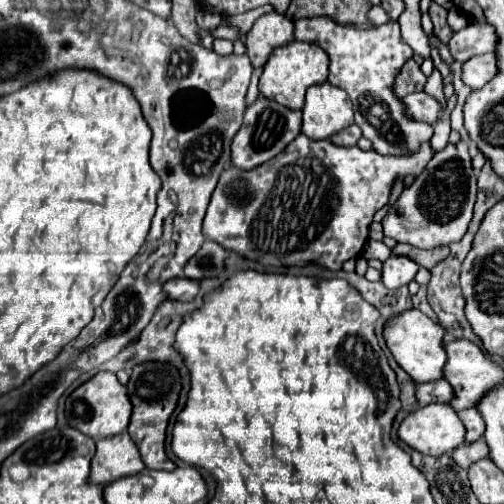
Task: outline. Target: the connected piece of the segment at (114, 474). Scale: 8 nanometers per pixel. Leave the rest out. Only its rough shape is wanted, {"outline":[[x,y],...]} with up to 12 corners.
{"outline":[[129,433],[97,441],[91,483],[143,471]]}

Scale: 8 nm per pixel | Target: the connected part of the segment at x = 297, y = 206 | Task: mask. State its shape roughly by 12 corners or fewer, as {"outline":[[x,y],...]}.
{"outline":[[301,133],[221,173],[203,235],[265,267],[361,255],[395,157]]}

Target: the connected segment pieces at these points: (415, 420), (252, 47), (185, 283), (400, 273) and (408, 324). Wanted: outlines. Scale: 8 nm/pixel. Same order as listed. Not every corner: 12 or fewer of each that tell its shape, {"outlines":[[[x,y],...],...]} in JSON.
{"outlines":[[[447,403],[409,413],[397,435],[439,457],[465,441]],[[275,11],[255,21],[245,37],[253,67],[293,39],[293,23]],[[179,277],[165,283],[171,299],[193,301],[199,283]],[[391,255],[381,269],[387,289],[409,285],[419,265]],[[419,309],[387,319],[383,337],[413,381],[443,379],[445,331]]]}

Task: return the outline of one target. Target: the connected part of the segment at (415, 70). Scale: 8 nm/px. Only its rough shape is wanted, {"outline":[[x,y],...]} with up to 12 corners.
{"outline":[[413,59],[395,77],[393,93],[423,91],[425,77]]}

